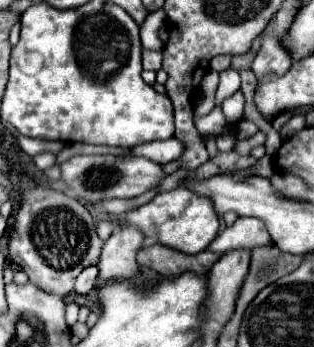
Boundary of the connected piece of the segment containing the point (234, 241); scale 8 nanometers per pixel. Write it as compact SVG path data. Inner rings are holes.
M241 216L239 220L235 220L233 226L227 226L223 234L219 234L207 250L213 252L229 252L229 250L237 250L237 248L259 248L271 244L271 236L265 232L265 224L261 224L261 220L257 218L245 218Z

